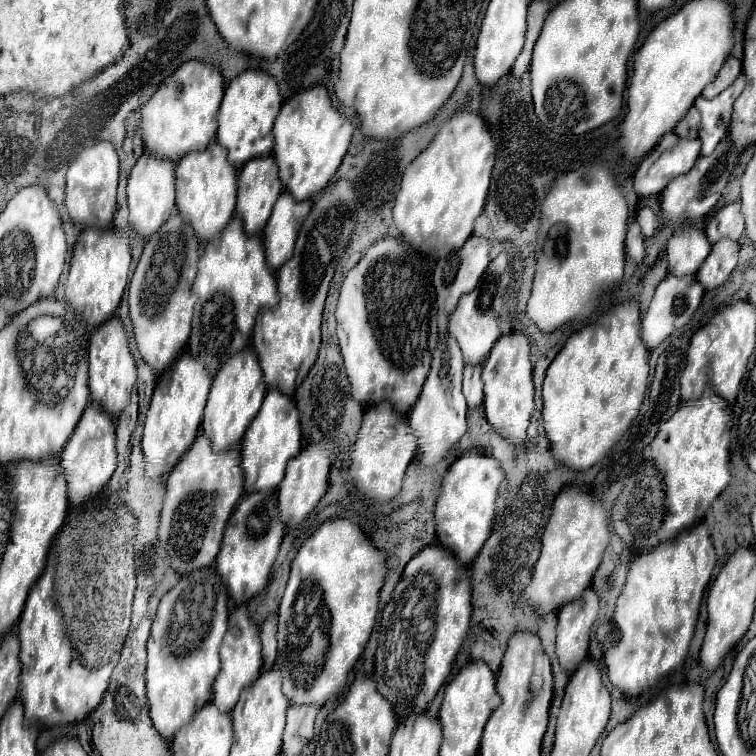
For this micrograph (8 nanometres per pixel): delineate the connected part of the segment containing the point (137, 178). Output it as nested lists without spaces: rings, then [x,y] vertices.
[[[143,152],[129,174],[127,204],[131,228],[139,236],[149,238],[153,232],[157,232],[157,228],[161,228],[175,206],[175,162],[159,158],[151,152]]]

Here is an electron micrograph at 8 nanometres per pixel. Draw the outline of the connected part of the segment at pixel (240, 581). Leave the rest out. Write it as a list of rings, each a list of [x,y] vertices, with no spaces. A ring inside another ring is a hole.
[[[263,492],[247,494],[239,502],[239,506],[229,518],[229,524],[223,534],[221,550],[215,560],[217,572],[221,580],[225,580],[225,586],[233,604],[239,606],[251,600],[255,594],[259,594],[267,586],[269,572],[279,554],[283,536],[285,536],[285,526],[279,520],[277,498],[273,494],[263,494]]]

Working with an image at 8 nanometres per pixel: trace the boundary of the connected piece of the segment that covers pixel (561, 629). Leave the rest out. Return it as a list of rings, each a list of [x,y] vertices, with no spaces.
[[[587,588],[579,602],[569,602],[559,608],[557,626],[557,658],[571,674],[581,660],[587,658],[591,626],[599,614],[599,596],[593,588]]]

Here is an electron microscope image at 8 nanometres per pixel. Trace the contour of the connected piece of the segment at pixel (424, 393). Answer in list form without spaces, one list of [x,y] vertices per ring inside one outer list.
[[[439,318],[439,340],[431,354],[431,370],[423,384],[423,390],[419,394],[419,400],[409,412],[409,426],[415,430],[419,452],[421,452],[421,466],[433,466],[443,460],[443,456],[449,452],[453,444],[461,440],[461,436],[467,430],[465,412],[467,404],[461,394],[461,374],[463,374],[465,362],[461,356],[461,350],[457,346],[457,340],[453,340],[447,332],[447,318]]]

